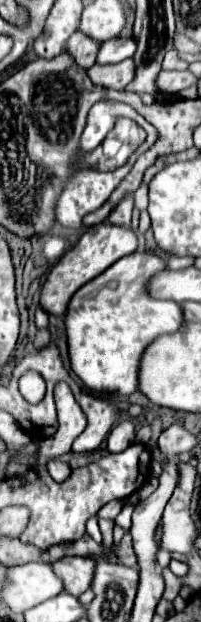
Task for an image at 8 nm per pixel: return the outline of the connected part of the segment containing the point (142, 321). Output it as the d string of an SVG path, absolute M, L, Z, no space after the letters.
M130 253L110 265L102 275L88 281L88 285L80 287L74 293L68 313L66 313L66 335L68 335L68 351L74 373L84 381L84 385L92 391L108 391L120 395L132 395L140 383L140 359L146 347L158 339L160 335L176 333L184 325L184 311L174 301L152 299L148 293L148 283L154 275L166 271L166 261L152 253Z

